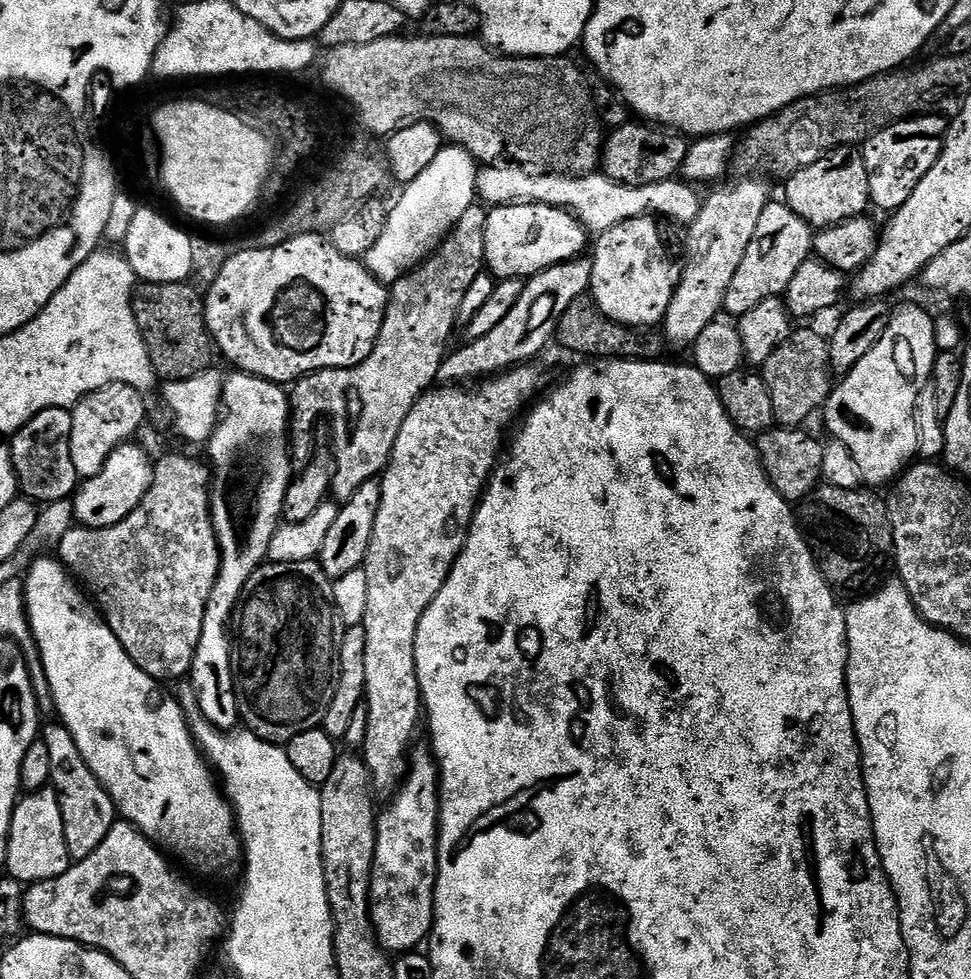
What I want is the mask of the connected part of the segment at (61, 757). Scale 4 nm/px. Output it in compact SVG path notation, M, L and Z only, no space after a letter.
M59 722L43 729L42 738L46 742L46 750L50 750L50 787L56 793L62 810L62 826L66 830L66 846L68 855L73 861L85 860L110 834L112 827L118 822L118 813L110 794L98 782L94 770L86 766L86 758L82 758L82 750L78 750L78 742L70 734L70 730Z

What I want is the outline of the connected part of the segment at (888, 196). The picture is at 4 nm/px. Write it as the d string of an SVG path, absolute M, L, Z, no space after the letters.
M940 114L913 116L891 124L886 130L874 134L862 146L866 178L868 179L868 199L873 205L885 208L891 214L910 198L914 186L934 166L944 148L944 138L948 131L949 121L943 120Z

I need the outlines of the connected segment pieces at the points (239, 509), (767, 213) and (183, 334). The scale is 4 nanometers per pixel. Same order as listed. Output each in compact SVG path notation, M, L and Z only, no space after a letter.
M233 371L224 381L222 415L206 443L207 459L210 461L210 495L212 497L212 525L220 547L220 569L210 592L206 618L202 624L202 638L194 654L190 684L200 712L215 728L231 732L241 723L234 678L232 677L232 641L230 629L234 624L240 596L246 582L268 560L270 542L280 529L284 518L284 503L288 488L294 479L294 457L290 447L290 396L279 384L251 376L248 372Z
M770 202L766 210L762 210L762 218L758 218L758 227L754 229L754 238L750 246L746 246L746 254L734 273L730 290L726 290L723 311L732 315L729 317L739 318L746 314L746 310L754 310L758 302L766 302L766 298L783 297L798 274L798 266L813 255L813 228L798 218L787 203L779 203Z
M192 282L141 283L132 294L132 309L138 330L146 342L150 362L161 381L194 378L210 368L213 363L214 341L208 332L205 297Z

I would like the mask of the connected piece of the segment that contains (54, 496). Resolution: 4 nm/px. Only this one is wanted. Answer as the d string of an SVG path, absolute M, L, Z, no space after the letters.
M66 408L42 410L26 422L11 437L12 461L19 491L40 506L62 502L75 493L82 478L74 470L74 457L70 455L72 414Z

